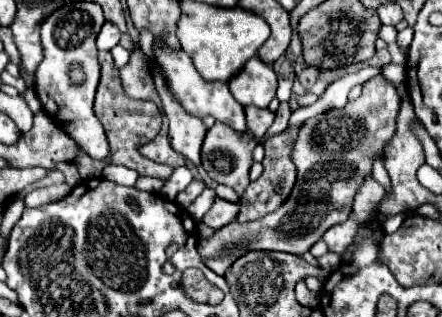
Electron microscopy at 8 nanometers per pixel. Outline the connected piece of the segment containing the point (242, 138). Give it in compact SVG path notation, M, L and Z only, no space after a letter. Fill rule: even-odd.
M215 123L209 131L207 137L203 141L203 149L201 149L201 165L207 171L207 175L223 185L229 185L237 191L237 195L243 195L243 191L249 185L249 169L253 165L253 149L255 149L257 141L253 135L249 133L239 133L235 129L231 129L229 125L223 123Z

